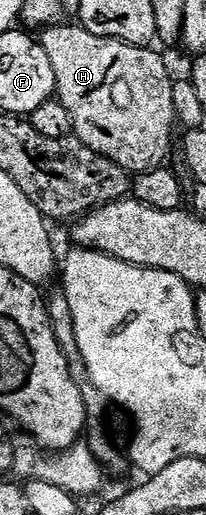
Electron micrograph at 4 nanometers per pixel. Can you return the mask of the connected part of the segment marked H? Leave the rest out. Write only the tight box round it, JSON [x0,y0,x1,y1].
[39,23,177,174]

